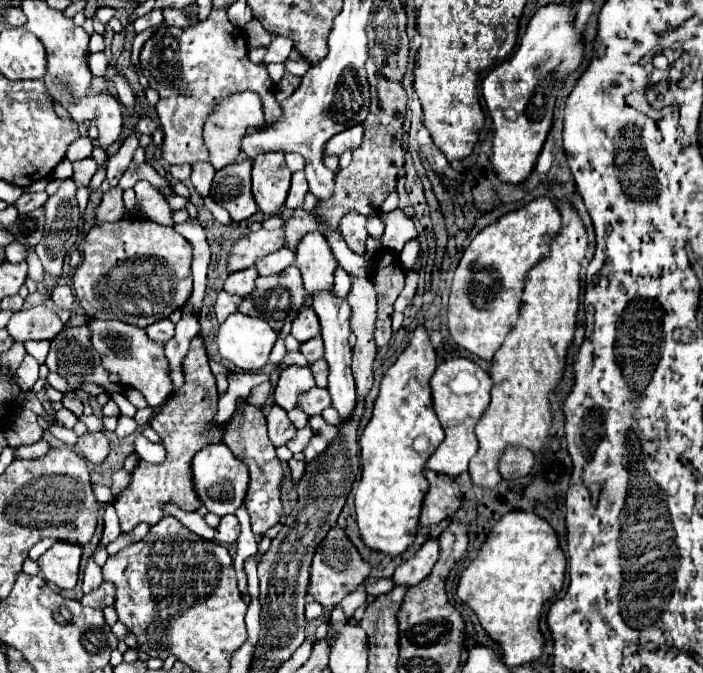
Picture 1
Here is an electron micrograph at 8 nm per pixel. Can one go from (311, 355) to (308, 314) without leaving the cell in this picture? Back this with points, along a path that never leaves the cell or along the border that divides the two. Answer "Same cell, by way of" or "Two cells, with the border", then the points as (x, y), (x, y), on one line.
Two cells, with the border (301, 343), (305, 343), (305, 341), (309, 341), (309, 339), (312, 339), (313, 337), (320, 336)

